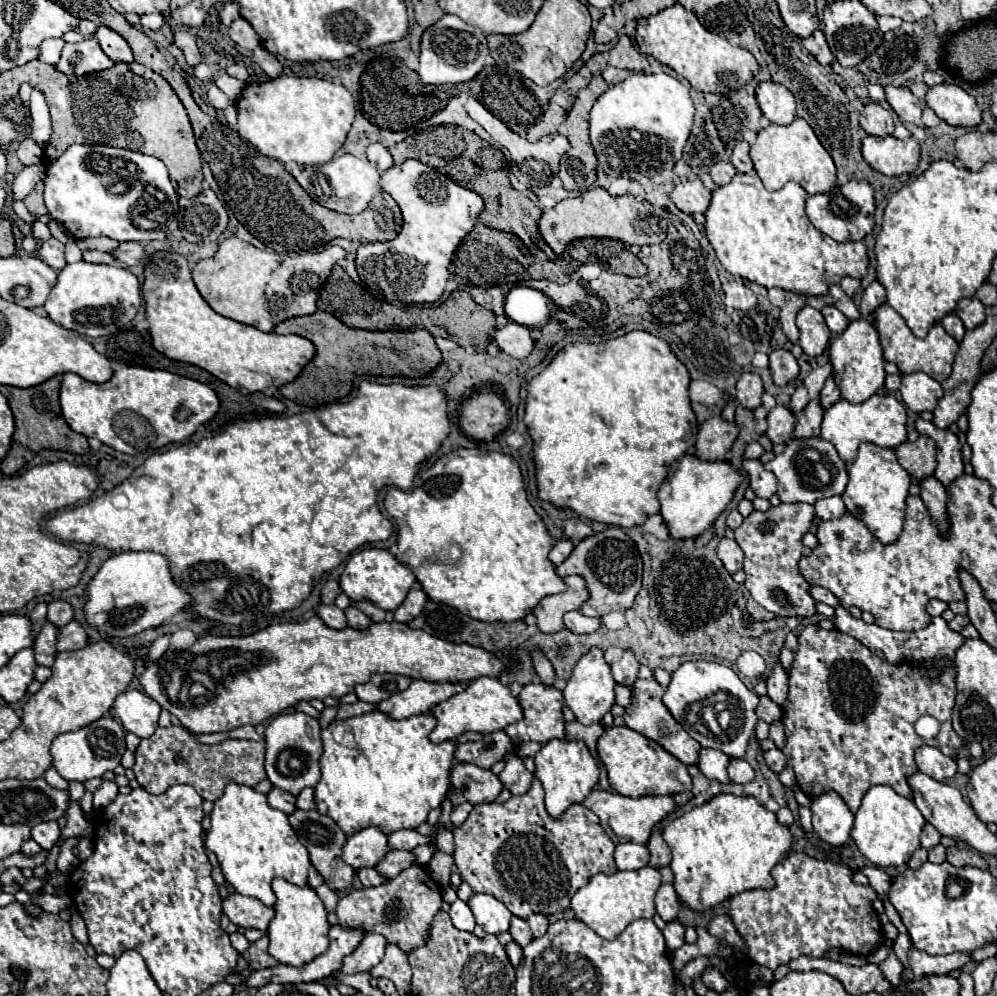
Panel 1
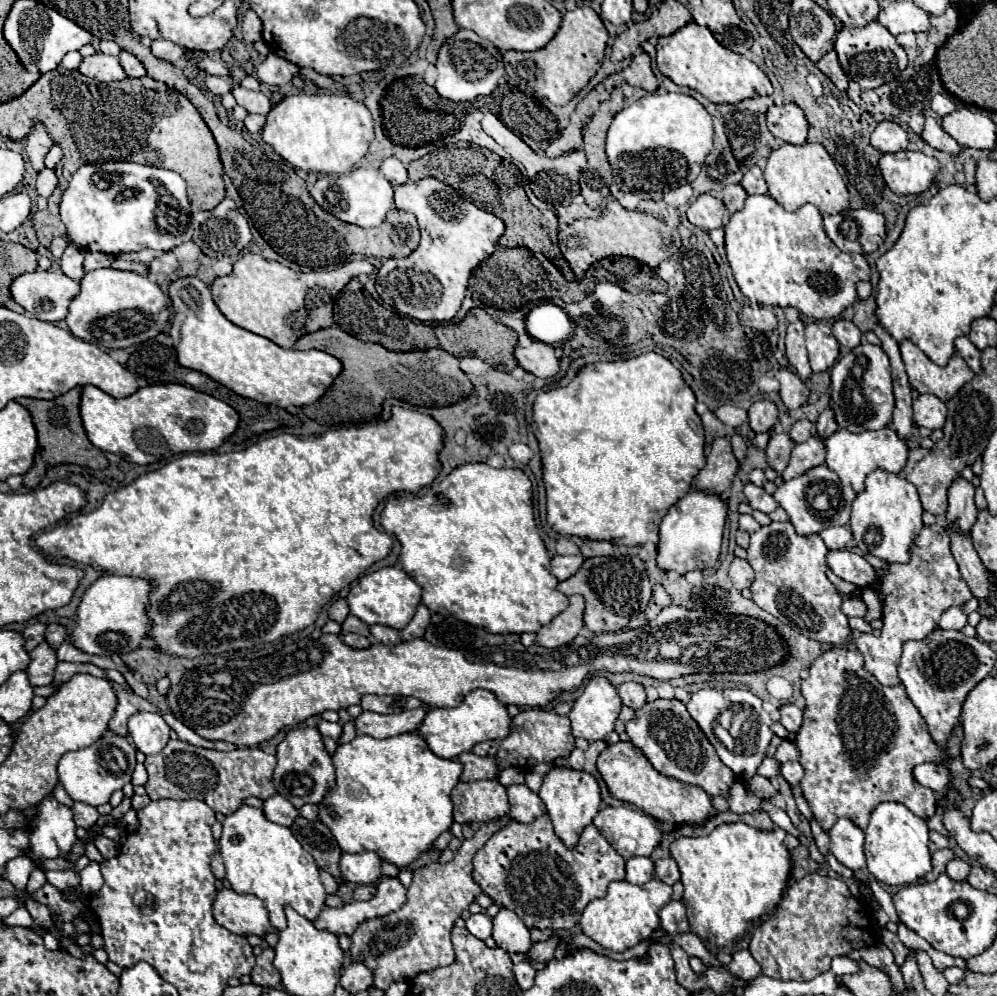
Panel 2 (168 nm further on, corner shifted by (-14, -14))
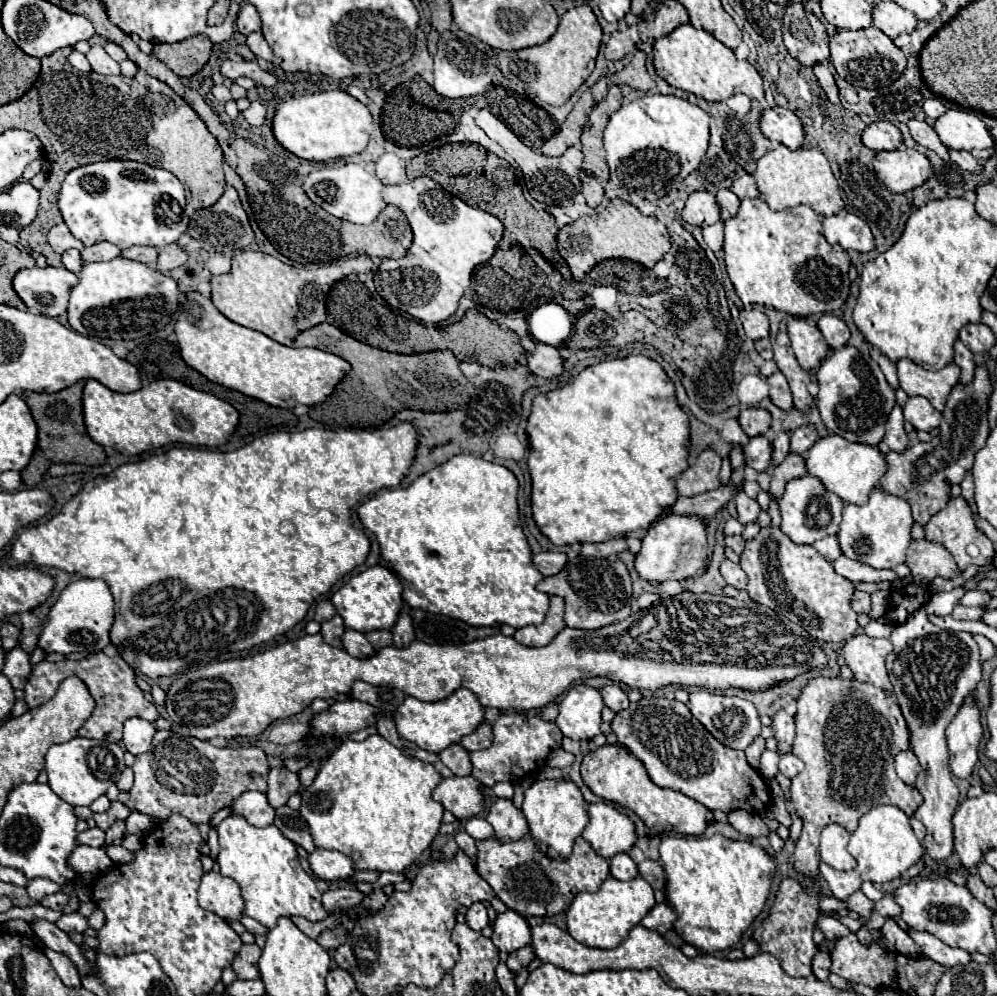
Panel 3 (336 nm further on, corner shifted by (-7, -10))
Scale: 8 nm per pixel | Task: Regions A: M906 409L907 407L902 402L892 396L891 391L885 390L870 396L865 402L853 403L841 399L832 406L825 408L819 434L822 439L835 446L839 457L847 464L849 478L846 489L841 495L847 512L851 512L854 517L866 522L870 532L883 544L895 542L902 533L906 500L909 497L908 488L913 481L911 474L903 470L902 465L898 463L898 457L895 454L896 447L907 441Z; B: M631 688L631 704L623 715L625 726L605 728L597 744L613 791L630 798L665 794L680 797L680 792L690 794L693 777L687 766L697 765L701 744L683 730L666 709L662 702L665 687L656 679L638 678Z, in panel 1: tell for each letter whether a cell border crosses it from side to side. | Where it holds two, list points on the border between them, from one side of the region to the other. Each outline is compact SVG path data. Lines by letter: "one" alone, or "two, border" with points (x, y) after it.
A: two, border (894, 449), (877, 445), (871, 441), (864, 441), (857, 448), (856, 457), (847, 465)
B: two, border (625, 725), (656, 741), (686, 767)

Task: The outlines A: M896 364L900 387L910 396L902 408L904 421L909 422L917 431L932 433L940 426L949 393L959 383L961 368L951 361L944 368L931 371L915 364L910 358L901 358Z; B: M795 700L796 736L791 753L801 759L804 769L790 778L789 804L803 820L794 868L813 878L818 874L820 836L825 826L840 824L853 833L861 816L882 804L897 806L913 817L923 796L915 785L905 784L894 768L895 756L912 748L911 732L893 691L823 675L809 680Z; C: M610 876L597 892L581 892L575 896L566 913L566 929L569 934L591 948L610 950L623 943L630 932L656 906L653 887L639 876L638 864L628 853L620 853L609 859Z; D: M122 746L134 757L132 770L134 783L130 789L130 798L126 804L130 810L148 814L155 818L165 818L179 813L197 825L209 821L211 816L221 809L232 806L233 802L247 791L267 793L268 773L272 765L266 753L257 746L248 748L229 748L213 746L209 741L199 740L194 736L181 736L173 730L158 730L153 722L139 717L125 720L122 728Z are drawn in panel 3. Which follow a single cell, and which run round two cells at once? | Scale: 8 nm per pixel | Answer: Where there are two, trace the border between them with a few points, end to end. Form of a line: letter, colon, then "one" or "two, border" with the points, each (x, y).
A: two, border (910, 397), (912, 395), (922, 395), (941, 413)
B: one
C: two, border (610, 875), (621, 880), (638, 876)
D: two, border (157, 729), (148, 749), (133, 756)

